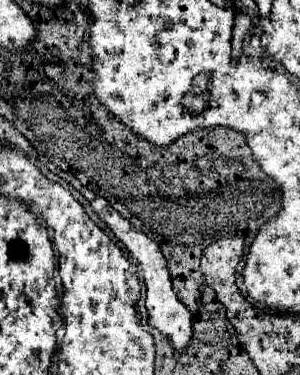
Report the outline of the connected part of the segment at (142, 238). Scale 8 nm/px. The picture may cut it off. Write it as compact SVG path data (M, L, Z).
M56 170L56 174L62 176L62 178L64 178L68 184L72 184L74 188L78 188L78 190L88 198L88 202L92 204L92 208L94 208L94 212L100 216L100 220L114 232L114 236L128 248L130 256L142 266L144 282L146 282L146 310L148 310L148 324L150 324L152 328L156 328L158 332L162 332L162 334L168 338L170 346L174 348L174 356L184 354L186 348L188 348L188 344L190 344L190 338L192 338L192 312L178 300L176 292L172 290L172 280L170 280L170 272L168 272L168 268L166 268L166 258L164 258L164 254L160 252L158 244L156 244L154 240L150 240L144 232L136 230L128 220L124 220L124 218L122 218L122 216L120 216L120 214L118 214L104 198L96 196L94 192L90 192L90 190L84 188L84 186L80 186L80 182L78 182L72 174L60 172L60 170Z

